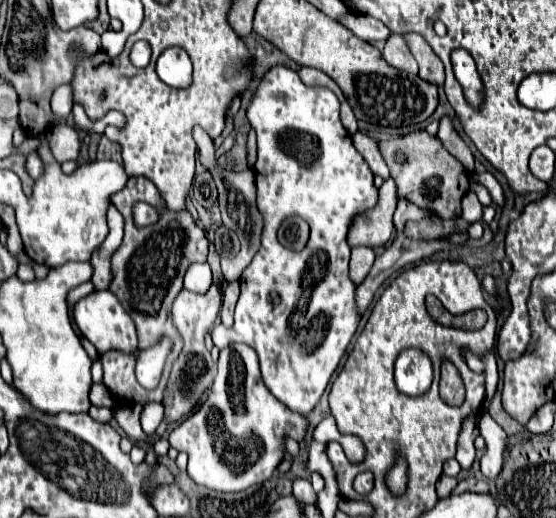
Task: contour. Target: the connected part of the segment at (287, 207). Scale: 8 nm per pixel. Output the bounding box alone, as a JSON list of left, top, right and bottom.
[213,67,379,415]

